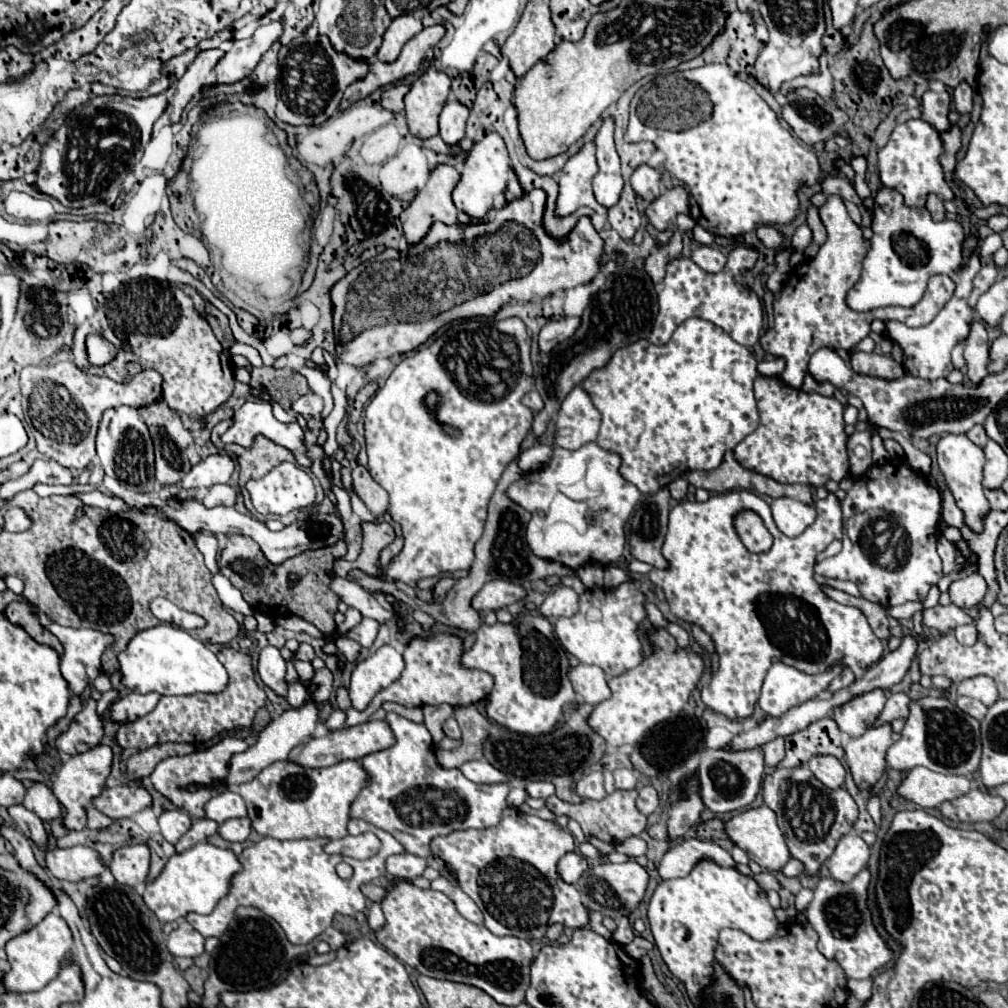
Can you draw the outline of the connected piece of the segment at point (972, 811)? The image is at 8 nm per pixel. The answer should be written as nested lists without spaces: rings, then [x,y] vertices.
[[[975,787],[973,791],[953,799],[953,801],[943,803],[939,809],[951,821],[963,821],[963,823],[987,821],[987,823],[991,823],[1005,809],[1005,799],[1001,799],[997,795],[989,795]]]

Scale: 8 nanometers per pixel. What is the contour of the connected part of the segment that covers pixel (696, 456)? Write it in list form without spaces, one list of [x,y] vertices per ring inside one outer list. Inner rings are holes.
[[[693,317],[681,323],[665,345],[653,345],[641,339],[617,349],[603,369],[593,371],[583,381],[583,387],[603,417],[597,445],[621,455],[621,475],[641,493],[657,493],[683,471],[715,469],[725,449],[733,449],[757,429],[759,411],[753,397],[755,377],[757,361],[747,347],[733,341],[721,327]]]

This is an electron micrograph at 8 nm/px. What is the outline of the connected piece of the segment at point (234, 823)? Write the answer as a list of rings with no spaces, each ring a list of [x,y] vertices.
[[[243,817],[243,819],[229,819],[229,821],[225,821],[219,827],[219,835],[225,841],[231,841],[231,843],[243,843],[243,841],[247,841],[249,831],[251,831],[251,821],[247,817]]]

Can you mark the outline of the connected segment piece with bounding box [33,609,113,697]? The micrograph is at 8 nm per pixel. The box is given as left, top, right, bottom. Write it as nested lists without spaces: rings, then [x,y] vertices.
[[[33,609],[33,611],[35,611],[35,615],[37,615],[37,619],[41,621],[41,625],[43,625],[45,629],[49,629],[49,631],[63,643],[65,653],[63,653],[63,657],[61,657],[61,675],[63,675],[63,679],[67,681],[69,691],[79,697],[79,695],[83,693],[83,689],[89,685],[87,679],[95,679],[95,677],[101,673],[101,655],[103,655],[103,651],[113,643],[113,635],[103,633],[103,631],[99,631],[99,629],[61,627],[59,623],[53,623],[51,619],[47,619],[47,615],[41,613],[39,609]]]

